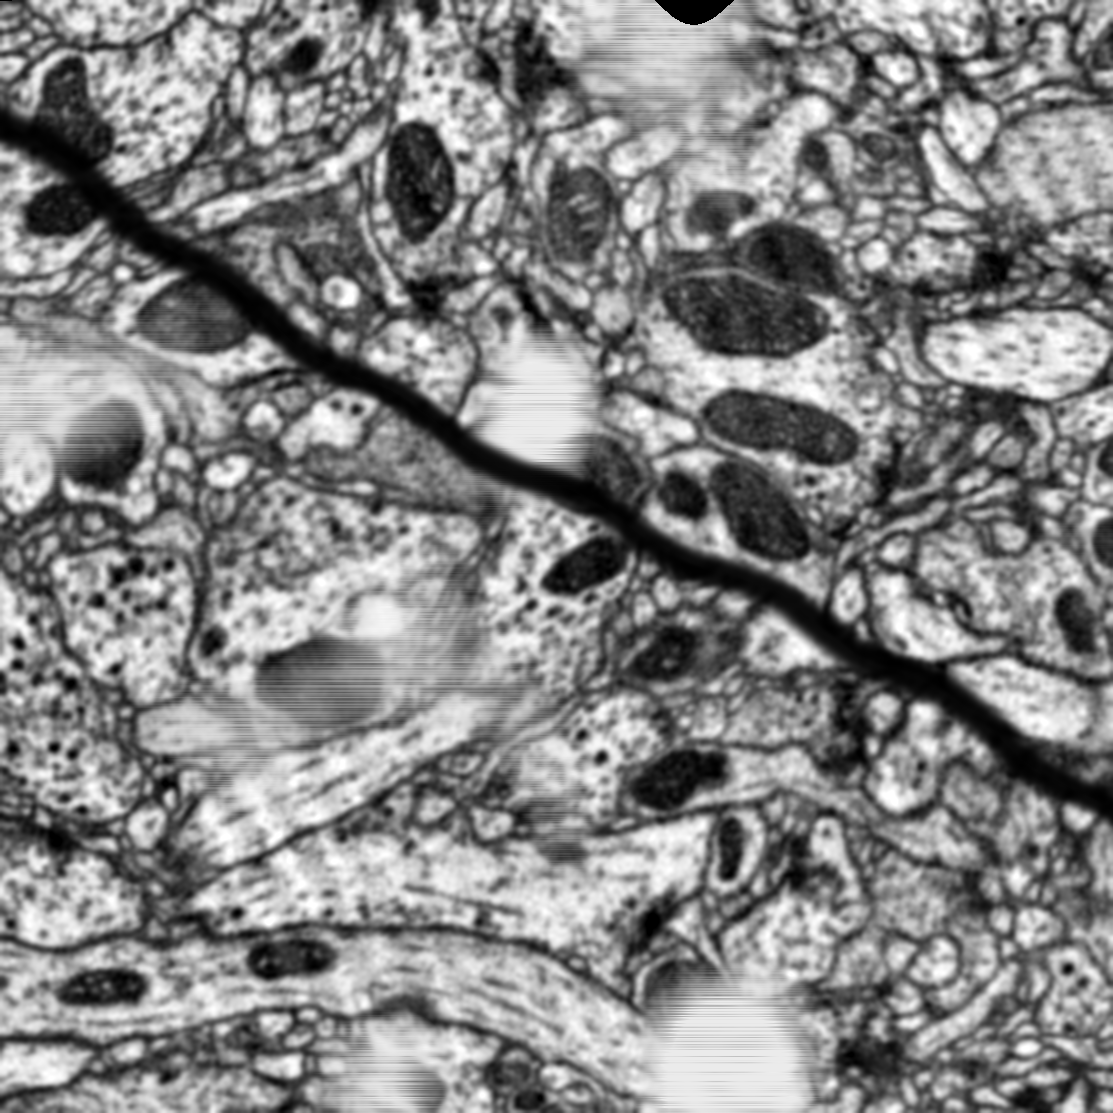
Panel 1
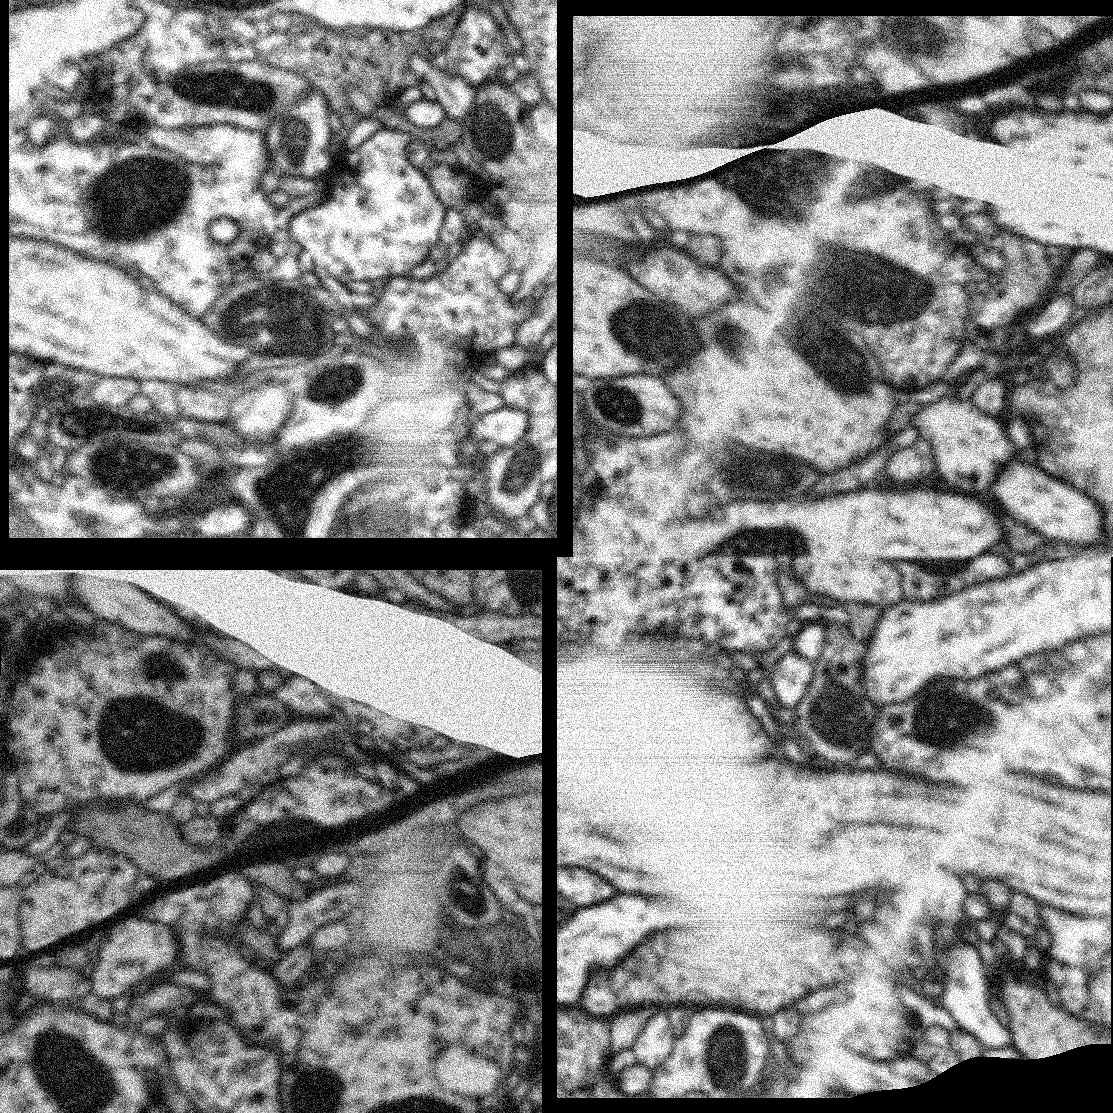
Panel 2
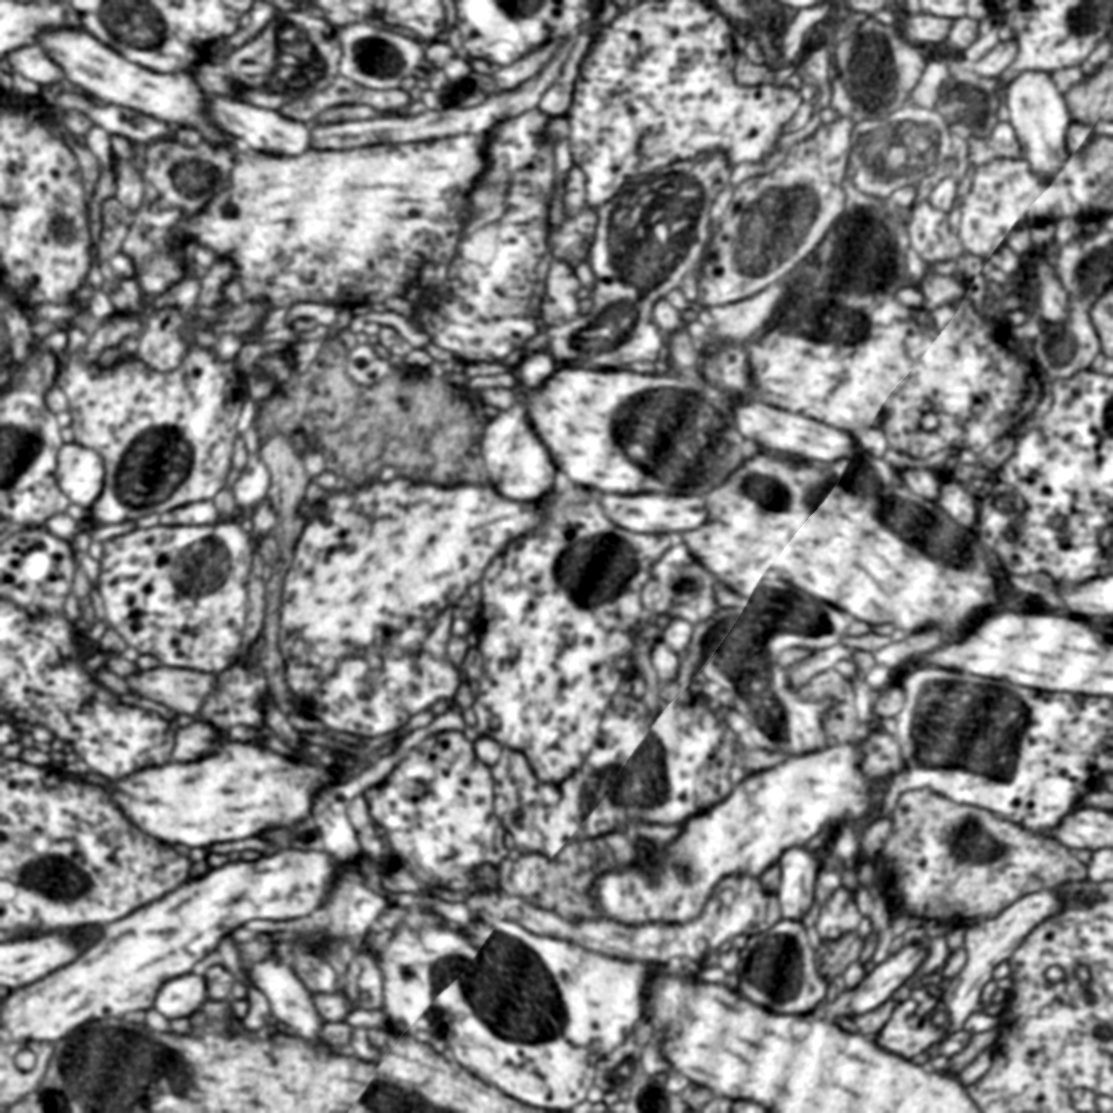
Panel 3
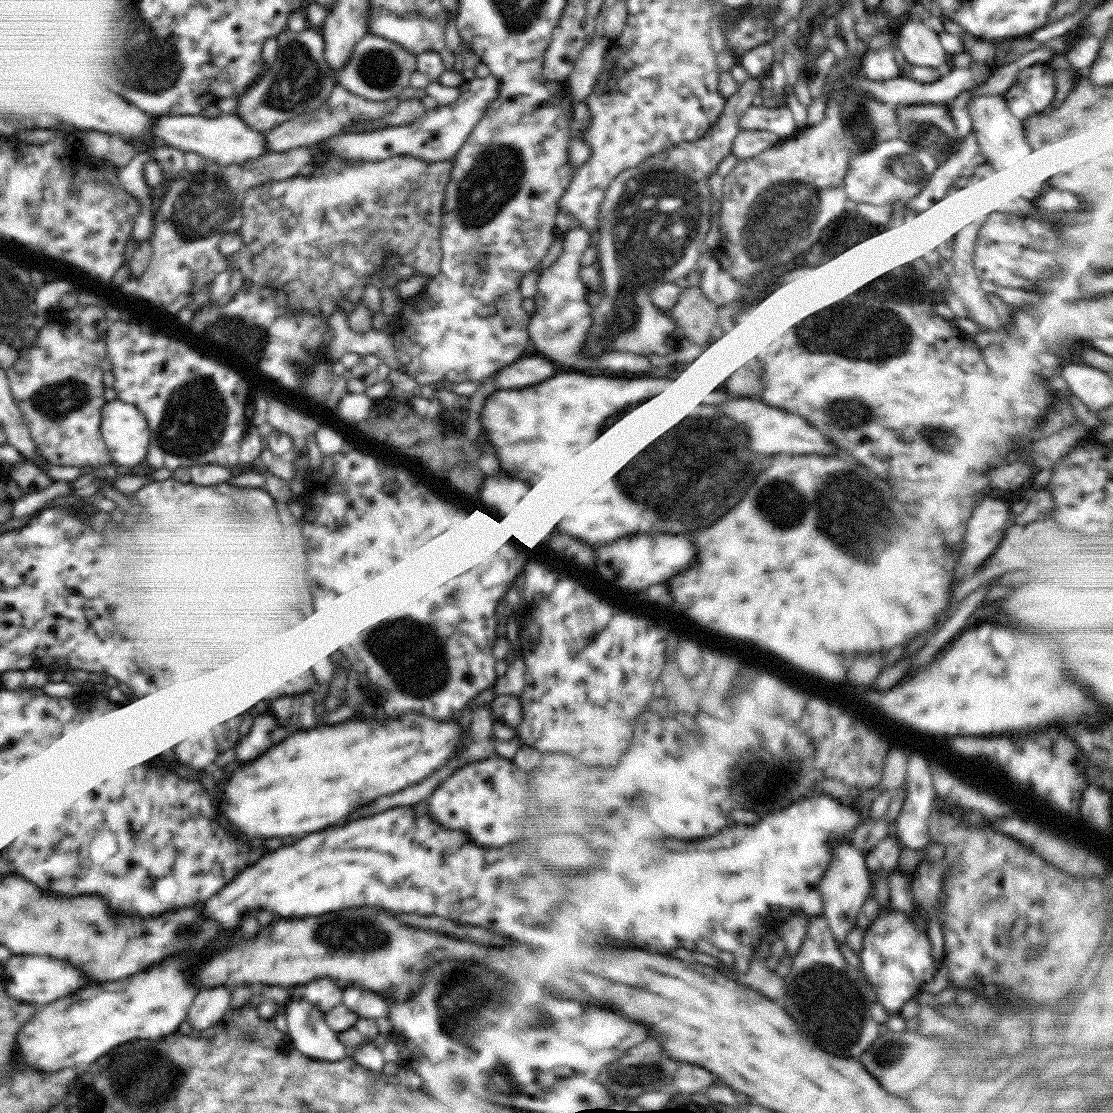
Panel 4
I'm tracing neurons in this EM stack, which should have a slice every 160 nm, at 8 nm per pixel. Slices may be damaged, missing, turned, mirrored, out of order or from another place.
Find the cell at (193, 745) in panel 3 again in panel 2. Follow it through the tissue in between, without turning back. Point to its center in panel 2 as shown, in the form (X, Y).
(791, 676)

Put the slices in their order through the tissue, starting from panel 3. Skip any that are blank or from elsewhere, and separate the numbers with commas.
3, 4, 1, 2

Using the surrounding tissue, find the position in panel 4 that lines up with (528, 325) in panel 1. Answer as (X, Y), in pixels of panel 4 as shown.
(583, 296)

